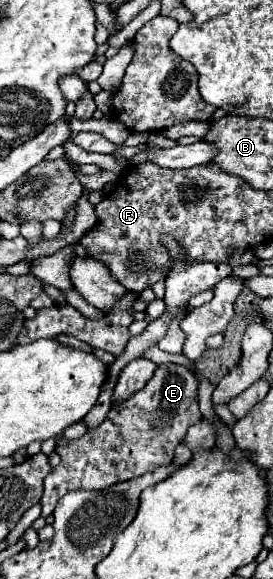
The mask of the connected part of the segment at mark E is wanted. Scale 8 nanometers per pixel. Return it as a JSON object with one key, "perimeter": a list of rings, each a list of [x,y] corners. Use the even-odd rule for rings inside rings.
{"perimeter":[[[158,365],[154,377],[138,393],[130,395],[126,401],[108,411],[104,423],[88,429],[80,439],[56,439],[56,453],[62,457],[62,461],[44,479],[42,517],[48,517],[58,499],[68,491],[104,489],[112,483],[128,481],[150,473],[160,465],[168,465],[174,457],[180,437],[184,437],[186,429],[200,419],[202,415],[198,411],[196,375],[184,365]]]}

